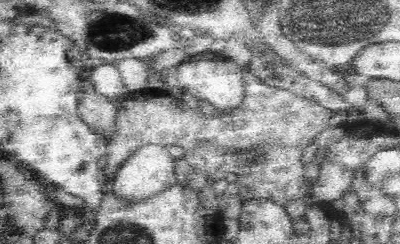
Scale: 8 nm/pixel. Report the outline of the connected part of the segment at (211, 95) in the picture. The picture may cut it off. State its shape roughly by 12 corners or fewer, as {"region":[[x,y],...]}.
{"region":[[212,51],[185,56],[177,88],[217,111],[245,98],[245,72]]}

